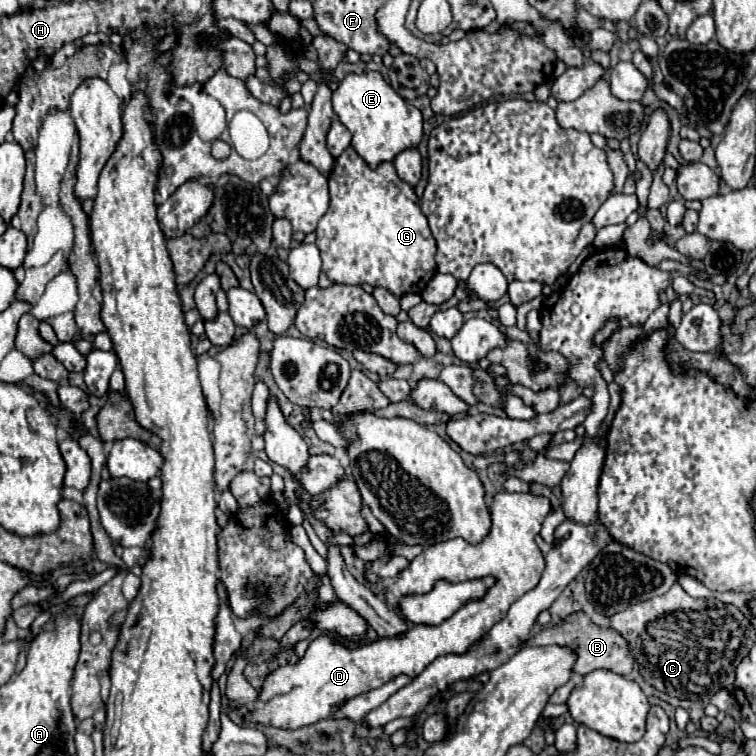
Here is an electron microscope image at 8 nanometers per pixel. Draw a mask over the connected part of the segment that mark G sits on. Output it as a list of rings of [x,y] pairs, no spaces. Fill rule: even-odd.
[[[351,146],[335,160],[335,168],[329,176],[331,206],[327,214],[319,220],[315,230],[317,248],[323,258],[323,272],[331,282],[337,284],[371,284],[387,288],[395,298],[403,294],[421,294],[431,276],[437,270],[435,264],[435,238],[431,236],[427,218],[421,212],[419,198],[411,184],[403,182],[393,162],[381,162],[377,168],[371,168]]]

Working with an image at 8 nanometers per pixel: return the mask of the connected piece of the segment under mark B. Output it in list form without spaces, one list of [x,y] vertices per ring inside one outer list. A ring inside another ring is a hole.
[[[573,612],[569,614],[559,626],[547,626],[541,634],[535,634],[527,646],[549,646],[549,644],[561,644],[561,646],[573,646],[577,648],[577,662],[573,672],[585,676],[587,672],[593,672],[597,668],[609,668],[621,676],[629,674],[637,660],[631,656],[631,650],[627,646],[627,640],[609,626],[599,626],[591,622],[591,618],[585,612]]]

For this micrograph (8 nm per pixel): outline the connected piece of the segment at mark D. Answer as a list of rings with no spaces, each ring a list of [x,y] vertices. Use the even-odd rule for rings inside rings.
[[[499,492],[493,496],[491,518],[493,526],[481,544],[467,544],[463,538],[447,540],[443,544],[429,546],[423,554],[411,560],[409,568],[403,570],[393,586],[385,590],[385,600],[389,606],[399,604],[399,596],[429,592],[435,580],[463,582],[483,576],[495,576],[497,584],[487,590],[485,598],[467,602],[451,618],[439,626],[411,626],[407,636],[381,638],[371,644],[347,646],[335,642],[331,636],[323,634],[313,640],[305,656],[297,664],[287,664],[265,678],[263,692],[255,702],[255,710],[245,716],[245,720],[259,722],[275,728],[301,728],[315,724],[335,712],[337,704],[363,694],[375,686],[383,686],[399,674],[419,676],[435,658],[445,654],[463,654],[467,648],[481,640],[493,624],[503,620],[509,606],[521,598],[525,592],[535,588],[539,576],[545,568],[545,558],[535,544],[535,536],[541,532],[541,524],[549,512],[549,500],[533,494],[509,494]]]

